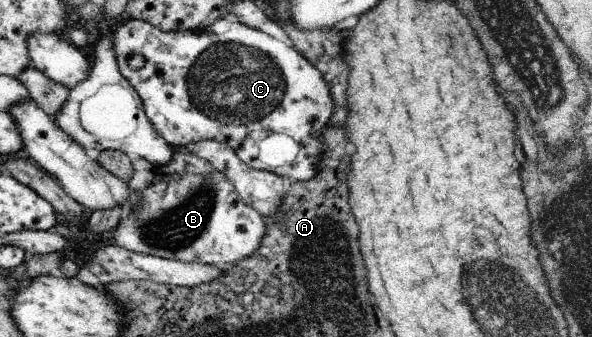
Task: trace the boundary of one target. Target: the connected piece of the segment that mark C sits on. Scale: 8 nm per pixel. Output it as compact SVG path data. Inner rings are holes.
M137 18L120 19L114 24L111 30L111 40L113 40L113 52L120 74L135 88L137 94L141 98L143 110L149 122L158 134L173 148L188 149L193 144L197 144L203 140L215 140L227 143L228 146L239 156L239 160L253 170L265 170L273 172L281 178L291 178L291 180L311 180L317 174L317 166L321 162L321 134L323 130L329 126L331 116L333 116L333 100L331 100L331 92L329 86L325 84L323 76L317 68L311 66L309 62L297 51L293 46L272 38L259 29L253 29L238 20L232 18L219 18L209 26L197 28L197 30L171 30L171 32L163 32L155 26L151 26L145 20L137 20ZM132 55L141 55L144 58L144 66L140 69L132 70L128 61Z

